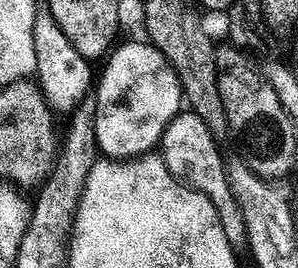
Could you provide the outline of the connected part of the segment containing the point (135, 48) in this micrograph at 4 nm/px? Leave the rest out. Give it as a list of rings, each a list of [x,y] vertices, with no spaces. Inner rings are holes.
[[[147,40],[120,44],[107,55],[108,63],[94,86],[96,144],[108,156],[151,151],[166,124],[182,108],[180,81],[159,48]]]

